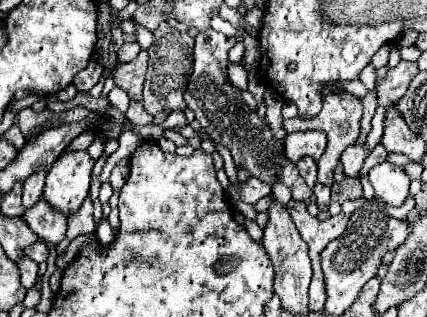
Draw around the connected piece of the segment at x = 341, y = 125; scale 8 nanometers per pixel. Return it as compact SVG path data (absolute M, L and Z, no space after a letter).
M337 93L337 95L327 95L323 99L323 109L317 117L313 119L285 119L283 121L283 129L287 133L295 133L295 131L309 131L309 129L319 129L319 131L325 131L327 133L327 149L325 153L321 155L321 159L317 161L319 163L319 177L317 181L323 183L323 185L333 185L333 171L335 167L339 165L341 161L341 153L349 147L349 145L355 145L357 137L359 137L359 121L361 121L361 115L363 115L363 103L359 97L351 95L351 93Z

